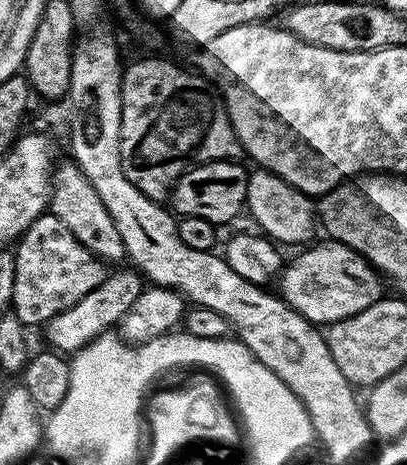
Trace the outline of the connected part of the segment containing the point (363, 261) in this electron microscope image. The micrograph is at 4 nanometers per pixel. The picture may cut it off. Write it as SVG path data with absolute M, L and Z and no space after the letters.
M328 239L327 244L312 243L304 247L299 257L288 266L279 280L278 291L293 310L300 312L305 319L316 326L330 326L349 318L353 314L361 314L369 306L373 306L379 300L384 299L384 277L372 267L370 261L355 252L349 245L339 243L338 240Z

